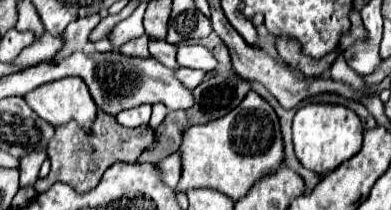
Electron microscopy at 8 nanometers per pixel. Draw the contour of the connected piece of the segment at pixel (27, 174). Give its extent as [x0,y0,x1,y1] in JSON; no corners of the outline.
[19,151,47,187]

